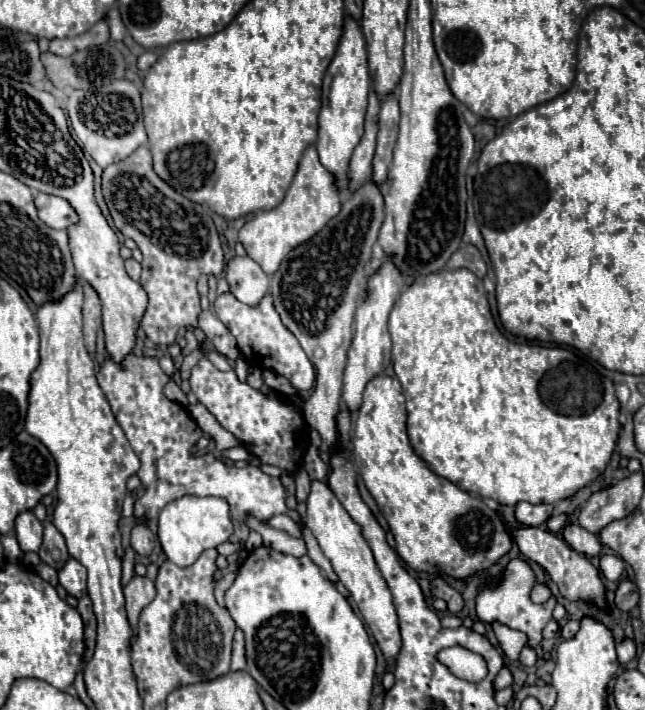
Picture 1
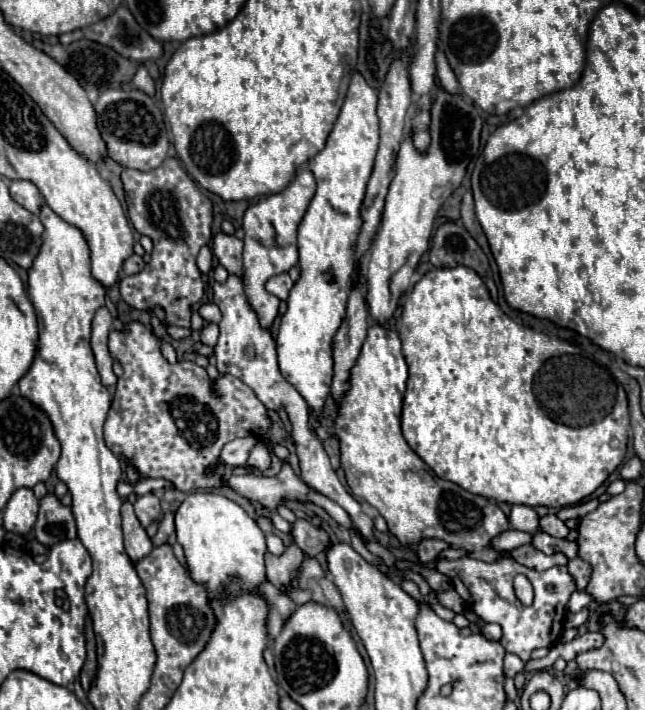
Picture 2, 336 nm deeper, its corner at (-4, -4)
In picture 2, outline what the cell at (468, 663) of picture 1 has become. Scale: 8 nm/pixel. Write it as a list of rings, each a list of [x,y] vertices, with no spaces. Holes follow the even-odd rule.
[[[470,556],[458,558],[458,560],[438,560],[436,562],[438,572],[446,574],[456,592],[462,596],[466,606],[470,606],[482,620],[486,623],[496,623],[502,626],[502,638],[500,644],[504,646],[507,653],[520,656],[520,660],[530,660],[530,654],[534,648],[548,648],[556,642],[562,618],[566,614],[564,604],[568,604],[570,594],[576,590],[576,582],[572,574],[568,572],[567,566],[554,566],[544,572],[530,570],[512,558],[502,558],[500,562],[480,562],[472,560]],[[516,574],[524,574],[532,586],[534,586],[534,604],[524,606],[520,600],[514,596],[512,580]],[[548,584],[554,584],[554,590],[546,590]]]

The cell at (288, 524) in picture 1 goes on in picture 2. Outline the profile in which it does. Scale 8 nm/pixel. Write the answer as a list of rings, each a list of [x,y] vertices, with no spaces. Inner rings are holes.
[[[298,518],[292,526],[292,540],[296,542],[296,546],[310,556],[316,556],[318,552],[322,552],[328,546],[328,536],[324,530],[314,528],[308,520]]]

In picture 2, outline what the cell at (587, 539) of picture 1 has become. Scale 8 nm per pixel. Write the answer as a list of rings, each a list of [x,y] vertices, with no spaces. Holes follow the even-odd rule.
[[[548,514],[548,516],[540,518],[540,528],[542,528],[546,534],[554,536],[554,538],[566,538],[568,532],[570,532],[568,526],[566,526],[562,520],[556,518],[556,514]]]

